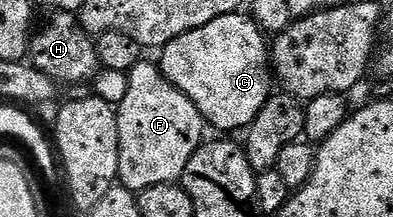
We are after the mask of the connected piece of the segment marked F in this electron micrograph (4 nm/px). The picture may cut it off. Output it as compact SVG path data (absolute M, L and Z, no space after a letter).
M138 62L129 69L127 79L130 84L125 88L125 97L121 104L116 105L117 125L119 126L119 170L117 180L120 187L128 188L130 192L138 194L156 184L171 184L180 181L185 172L187 162L202 147L201 135L207 129L207 121L200 110L191 102L191 98L184 96L181 91L166 80L165 75L156 63L145 64Z

